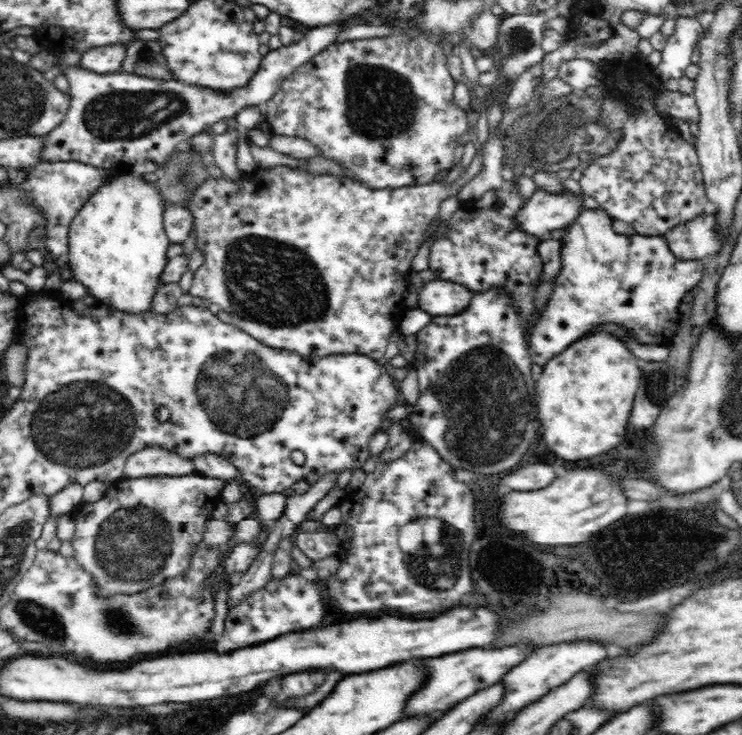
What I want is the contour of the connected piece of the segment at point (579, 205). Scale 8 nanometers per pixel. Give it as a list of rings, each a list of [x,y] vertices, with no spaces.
[[[537,187],[528,204],[515,214],[522,230],[543,241],[552,230],[570,228],[584,208],[580,194],[571,191],[552,192]]]

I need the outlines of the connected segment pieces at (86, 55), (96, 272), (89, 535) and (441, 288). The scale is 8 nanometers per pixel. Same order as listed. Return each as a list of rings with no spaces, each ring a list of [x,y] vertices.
[[[116,43],[112,46],[89,48],[82,53],[79,65],[100,74],[118,73],[128,54],[128,44]]]
[[[122,173],[118,177],[114,177],[109,181],[106,181],[101,187],[98,187],[88,198],[84,205],[77,210],[76,216],[69,224],[68,230],[68,268],[71,270],[73,279],[81,282],[88,292],[92,294],[98,303],[104,305],[112,305],[112,308],[116,311],[124,312],[126,314],[144,314],[153,311],[152,304],[154,304],[154,298],[162,286],[162,274],[164,274],[164,266],[168,264],[168,248],[170,248],[171,242],[168,235],[165,233],[163,227],[163,212],[166,210],[166,203],[160,199],[160,195],[150,183],[143,183],[140,178],[131,173]]]
[[[196,472],[186,476],[141,476],[140,478],[120,478],[118,481],[113,481],[98,502],[74,504],[74,508],[67,512],[68,516],[72,517],[72,522],[76,523],[76,530],[72,538],[76,562],[80,563],[86,572],[90,572],[92,576],[96,577],[96,581],[100,585],[101,594],[138,594],[138,592],[146,591],[147,588],[154,587],[155,584],[162,583],[163,580],[183,575],[183,572],[190,566],[192,548],[203,540],[208,510],[219,501],[222,490],[229,483],[230,481],[226,479],[207,477]]]
[[[440,279],[428,281],[419,290],[418,309],[430,318],[460,314],[474,296],[461,284]]]

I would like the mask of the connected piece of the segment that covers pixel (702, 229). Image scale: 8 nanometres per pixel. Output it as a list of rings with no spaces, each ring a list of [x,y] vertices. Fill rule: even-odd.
[[[714,212],[698,214],[690,221],[676,225],[664,234],[669,250],[676,258],[698,260],[718,254],[718,225]]]

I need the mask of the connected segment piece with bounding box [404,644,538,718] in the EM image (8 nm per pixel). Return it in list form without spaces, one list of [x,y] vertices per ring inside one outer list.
[[[516,644],[516,646],[506,647],[482,647],[467,648],[460,652],[453,652],[447,655],[424,659],[424,663],[430,669],[430,680],[426,686],[414,694],[404,710],[405,718],[414,716],[440,716],[459,702],[466,700],[476,691],[491,687],[497,682],[501,682],[506,672],[509,672],[514,665],[520,664],[526,657],[530,656],[538,646],[529,644]]]

